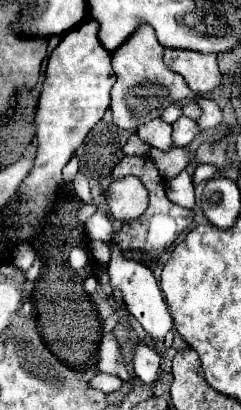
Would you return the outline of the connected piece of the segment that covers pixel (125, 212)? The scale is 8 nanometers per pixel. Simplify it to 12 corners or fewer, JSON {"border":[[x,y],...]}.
{"border":[[124,176],[106,192],[108,214],[130,224],[144,214],[148,190]]}

